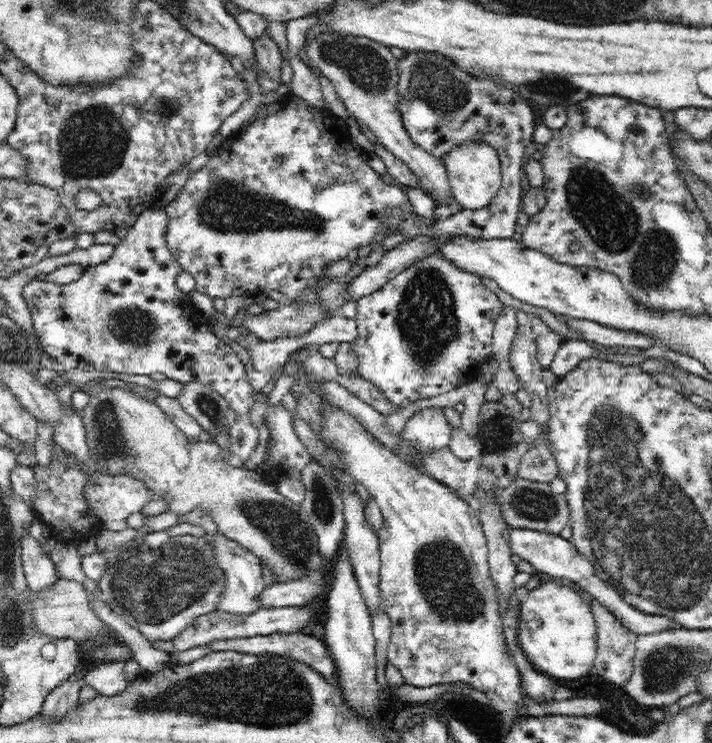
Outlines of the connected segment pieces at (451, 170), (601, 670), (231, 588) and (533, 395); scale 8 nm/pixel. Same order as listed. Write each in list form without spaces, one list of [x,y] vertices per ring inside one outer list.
[[[470,136],[464,142],[458,142],[440,156],[440,162],[446,169],[450,192],[463,210],[482,210],[492,203],[493,196],[499,191],[502,178],[499,152],[485,138]]]
[[[568,581],[568,584],[582,595],[584,602],[588,604],[595,618],[597,657],[595,658],[594,666],[597,668],[598,674],[603,675],[609,682],[624,688],[626,680],[628,680],[632,674],[635,644],[638,634],[631,628],[624,626],[622,621],[616,618],[615,614],[612,614],[594,595],[590,595],[580,583]]]
[[[217,531],[212,538],[205,536],[203,539],[207,539],[212,545],[211,551],[214,563],[219,569],[222,569],[223,575],[223,588],[219,593],[214,610],[219,613],[246,617],[257,613],[258,610],[263,608],[262,596],[267,588],[262,581],[262,573],[260,572],[260,565],[258,565],[259,557],[254,552],[246,550],[234,539],[224,536],[220,531]]]
[[[517,310],[517,328],[514,340],[512,341],[509,359],[511,368],[518,375],[521,388],[530,395],[530,420],[538,426],[538,430],[542,430],[540,441],[542,444],[549,446],[552,450],[552,441],[550,441],[549,422],[551,419],[550,401],[546,383],[542,380],[542,365],[540,365],[537,357],[537,342],[534,335],[532,322],[528,318],[528,313],[524,310]]]

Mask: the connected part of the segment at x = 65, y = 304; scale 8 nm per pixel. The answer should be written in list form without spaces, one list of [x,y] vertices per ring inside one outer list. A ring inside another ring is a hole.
[[[164,208],[146,209],[120,244],[115,246],[113,255],[106,262],[88,267],[78,280],[65,285],[52,282],[48,278],[45,281],[31,279],[22,288],[22,296],[30,307],[35,322],[35,334],[45,346],[45,351],[66,369],[83,368],[136,376],[160,372],[181,383],[198,378],[200,382],[212,386],[239,414],[239,419],[230,428],[229,449],[242,461],[246,461],[259,444],[259,432],[252,429],[246,421],[246,410],[252,404],[253,388],[244,375],[243,364],[231,346],[214,335],[210,324],[202,326],[190,306],[188,310],[184,310],[184,292],[176,284],[176,278],[183,270],[168,247],[169,222],[170,217]]]

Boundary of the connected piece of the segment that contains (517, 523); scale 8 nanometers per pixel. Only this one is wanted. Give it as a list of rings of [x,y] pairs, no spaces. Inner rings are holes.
[[[530,480],[513,481],[508,488],[502,490],[500,507],[506,522],[512,527],[546,531],[555,535],[570,523],[567,493],[555,494],[550,483],[533,482]]]

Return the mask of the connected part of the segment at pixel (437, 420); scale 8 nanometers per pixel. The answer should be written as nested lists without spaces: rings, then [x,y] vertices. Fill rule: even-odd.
[[[428,406],[415,412],[405,424],[404,437],[422,449],[440,449],[451,438],[451,424],[440,406]]]

